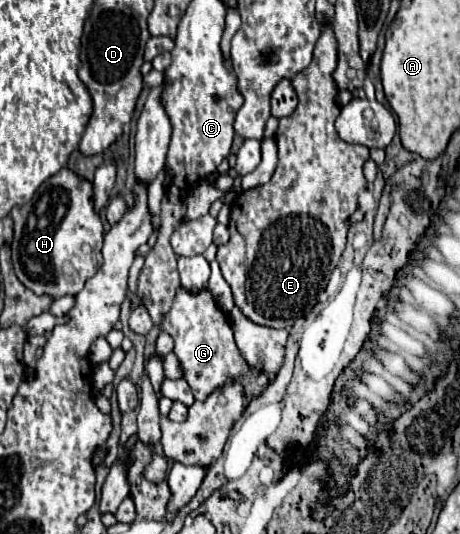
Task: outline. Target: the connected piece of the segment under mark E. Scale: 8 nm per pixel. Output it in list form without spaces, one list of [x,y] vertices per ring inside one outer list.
[[[326,20],[324,26],[322,26],[322,36],[318,38],[318,44],[316,44],[316,48],[314,48],[314,58],[312,58],[310,66],[304,68],[302,72],[298,72],[298,76],[294,76],[294,80],[292,80],[294,90],[296,90],[296,94],[298,94],[298,106],[296,106],[296,110],[294,110],[290,116],[280,118],[280,126],[278,126],[276,136],[274,136],[274,138],[276,138],[276,144],[278,144],[278,166],[276,166],[276,172],[274,172],[274,176],[270,178],[270,182],[266,182],[266,184],[262,184],[262,186],[256,186],[256,188],[252,188],[252,190],[244,190],[244,192],[240,192],[240,194],[234,198],[234,202],[230,204],[231,218],[228,224],[230,237],[226,244],[220,244],[220,246],[218,246],[218,256],[216,256],[216,260],[218,260],[218,264],[220,264],[220,270],[222,270],[222,276],[224,276],[224,280],[226,280],[226,282],[230,284],[230,288],[232,288],[236,306],[238,306],[252,322],[262,324],[262,326],[270,326],[270,328],[290,328],[290,326],[300,318],[302,312],[306,312],[306,310],[310,310],[312,306],[316,306],[318,294],[328,286],[330,272],[338,266],[340,256],[342,256],[342,252],[344,252],[344,248],[346,248],[346,236],[348,236],[348,228],[350,228],[350,222],[348,222],[348,220],[350,220],[350,216],[358,210],[358,192],[364,190],[366,184],[368,184],[366,178],[364,178],[364,172],[362,172],[364,162],[370,160],[368,148],[366,148],[366,146],[358,146],[358,144],[346,144],[346,142],[338,136],[338,132],[336,132],[336,128],[334,128],[334,122],[336,122],[338,112],[340,112],[340,106],[338,106],[338,102],[336,102],[338,88],[336,88],[336,84],[334,84],[334,78],[332,78],[334,68],[336,68],[336,64],[338,64],[338,42],[334,40],[334,30],[330,28],[330,24],[332,24],[332,22]]]

